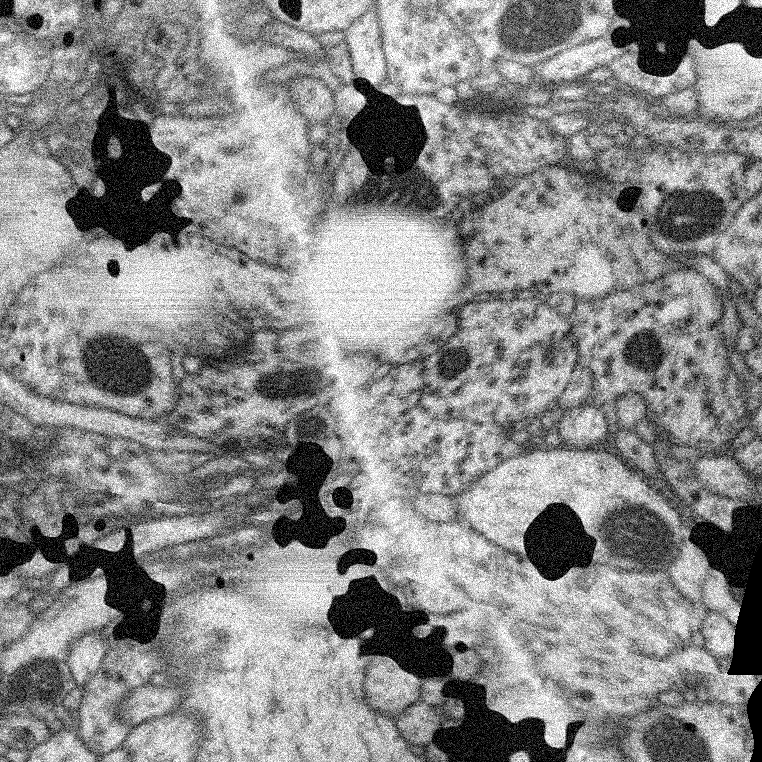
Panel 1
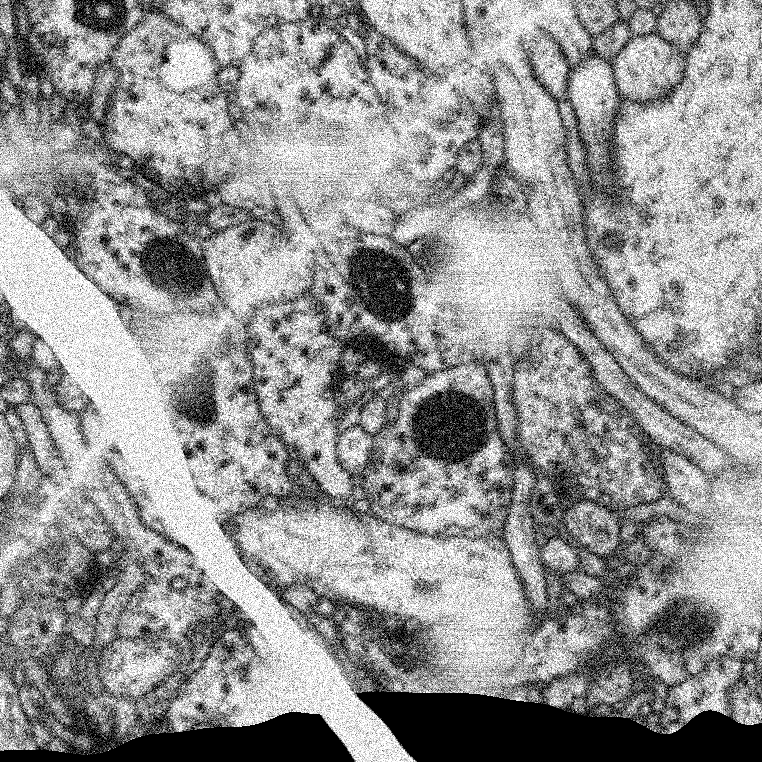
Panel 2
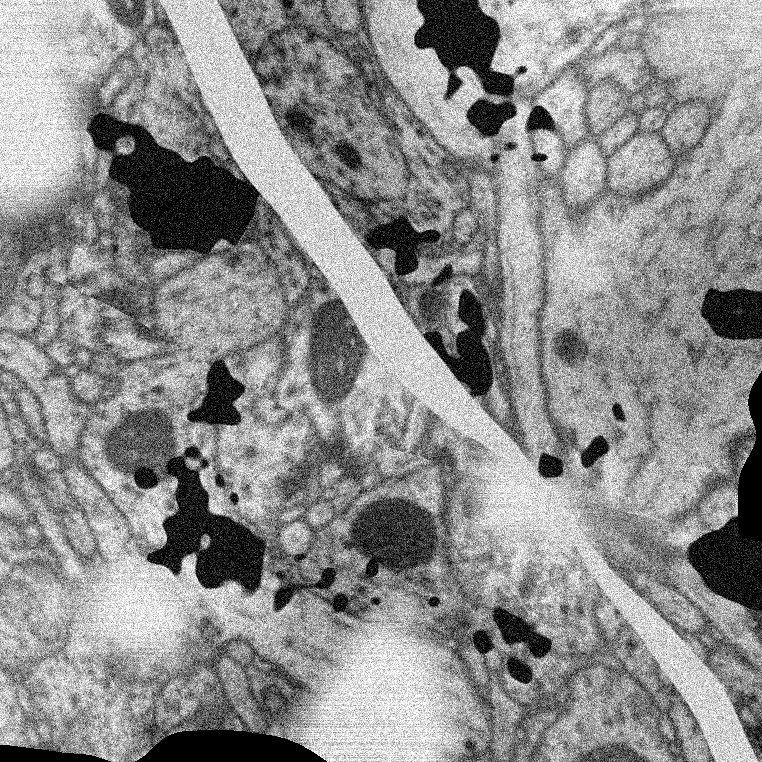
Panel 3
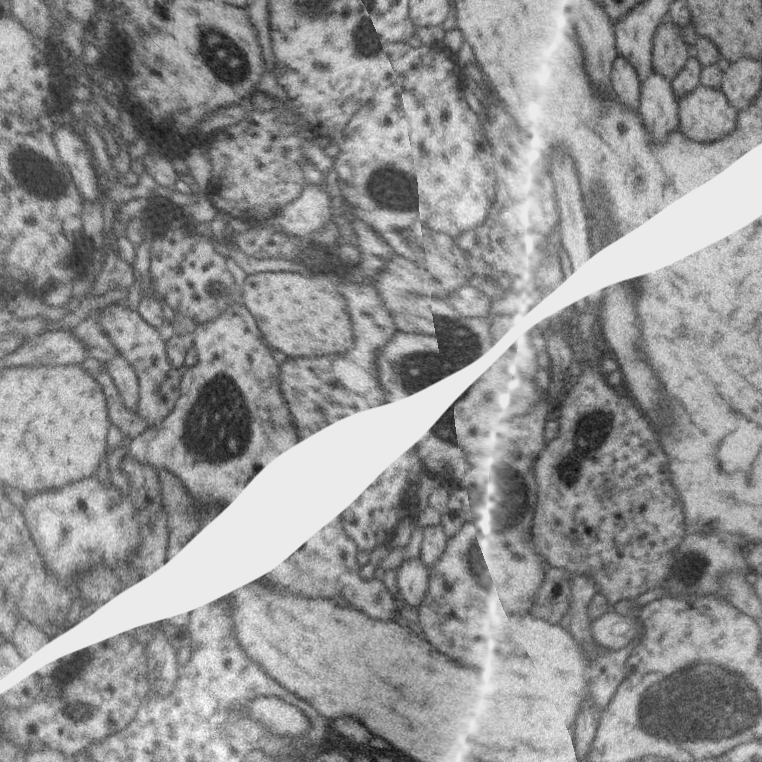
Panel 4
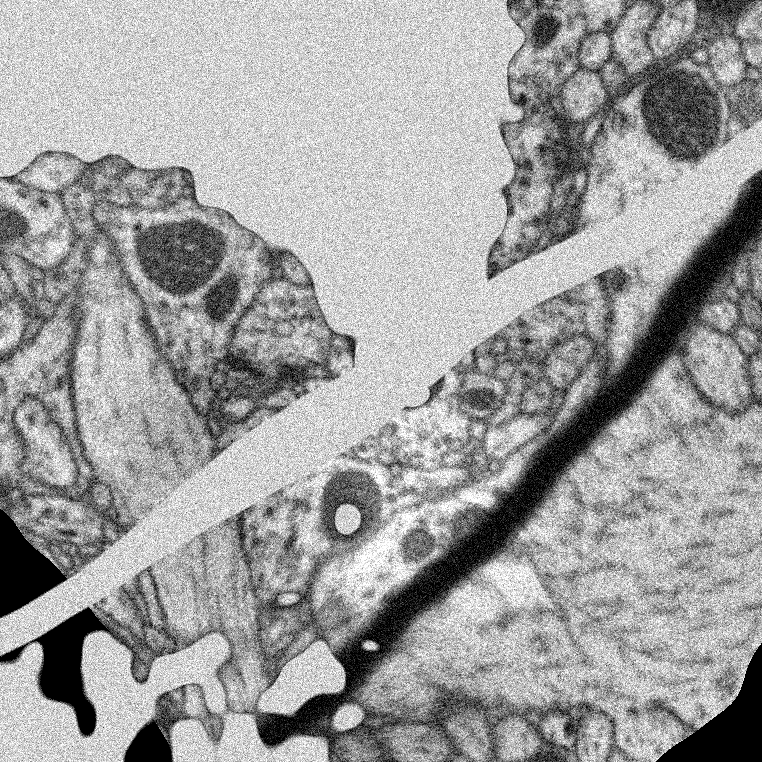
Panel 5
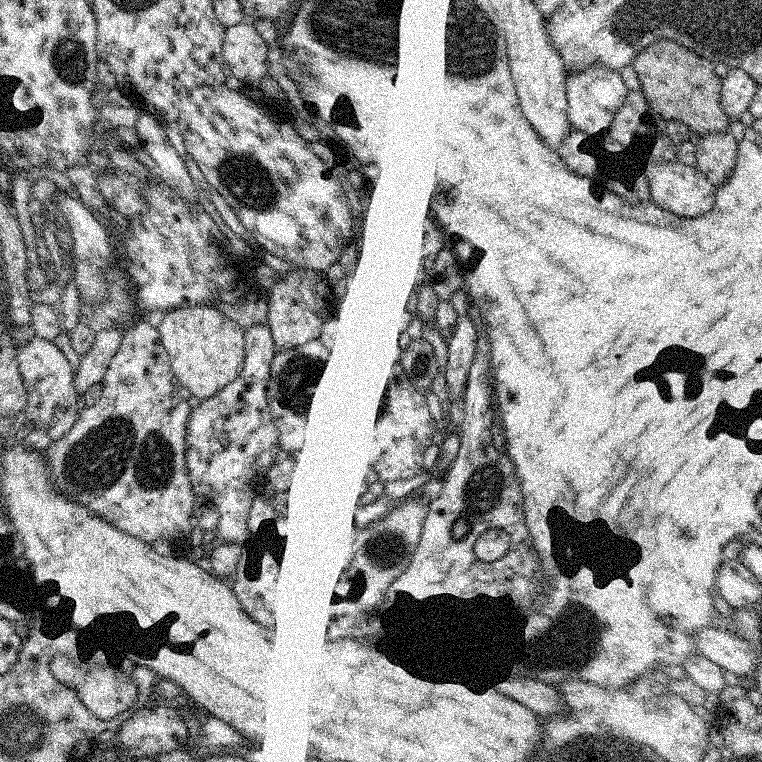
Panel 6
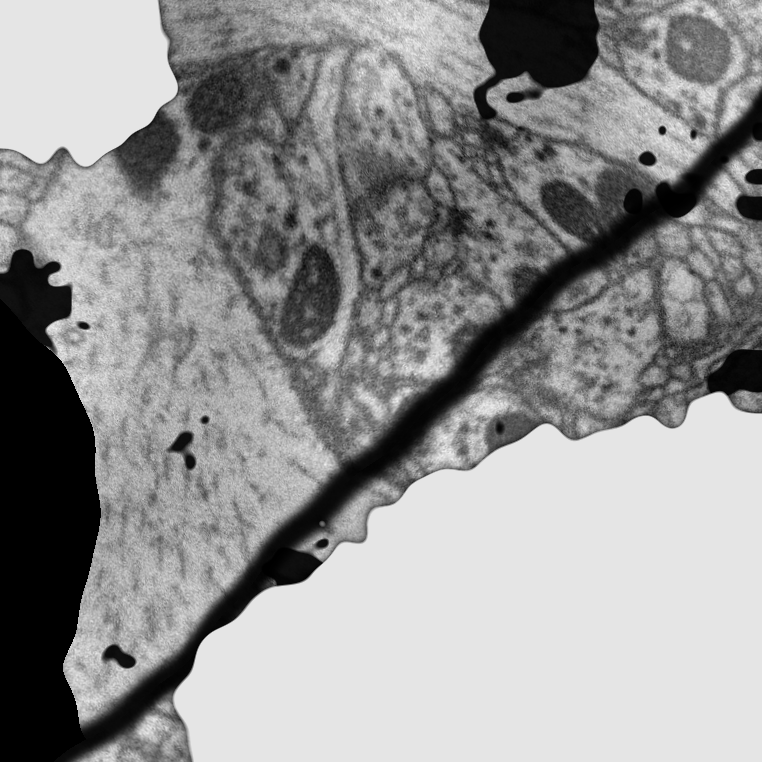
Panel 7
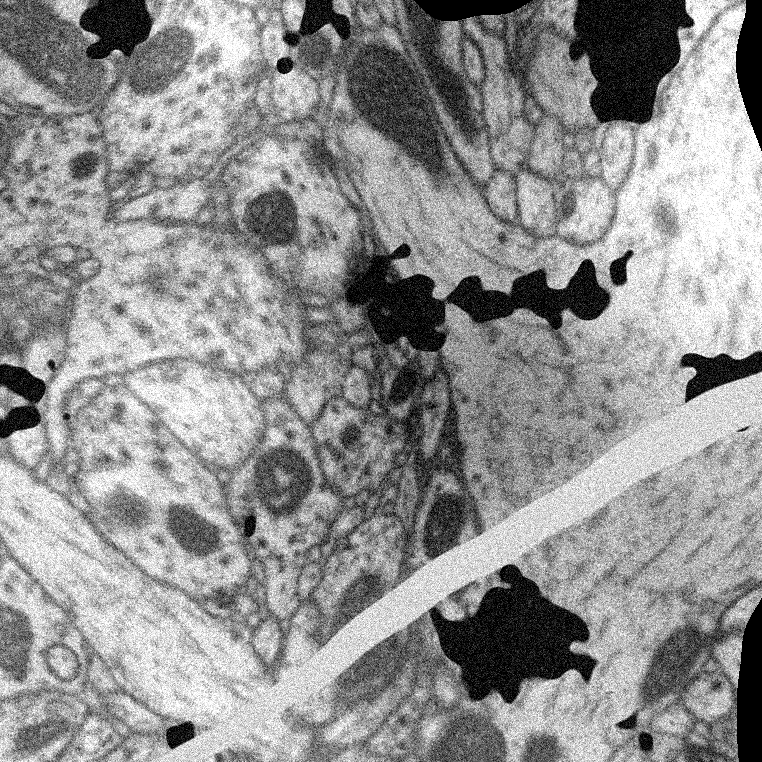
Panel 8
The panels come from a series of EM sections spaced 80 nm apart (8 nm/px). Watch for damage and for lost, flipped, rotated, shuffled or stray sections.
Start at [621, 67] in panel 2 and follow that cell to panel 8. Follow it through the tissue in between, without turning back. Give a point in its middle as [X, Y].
[589, 211]

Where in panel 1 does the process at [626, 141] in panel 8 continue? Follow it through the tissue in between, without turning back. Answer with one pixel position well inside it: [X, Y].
[420, 723]

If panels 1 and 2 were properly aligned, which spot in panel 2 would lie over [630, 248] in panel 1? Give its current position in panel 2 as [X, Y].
[146, 38]

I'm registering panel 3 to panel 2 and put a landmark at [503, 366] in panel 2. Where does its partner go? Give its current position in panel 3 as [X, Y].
[456, 482]

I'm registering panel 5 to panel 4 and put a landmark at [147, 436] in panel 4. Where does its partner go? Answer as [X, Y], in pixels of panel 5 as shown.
[111, 209]

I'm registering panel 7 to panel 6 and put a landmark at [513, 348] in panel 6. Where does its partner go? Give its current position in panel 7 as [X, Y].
[304, 463]

